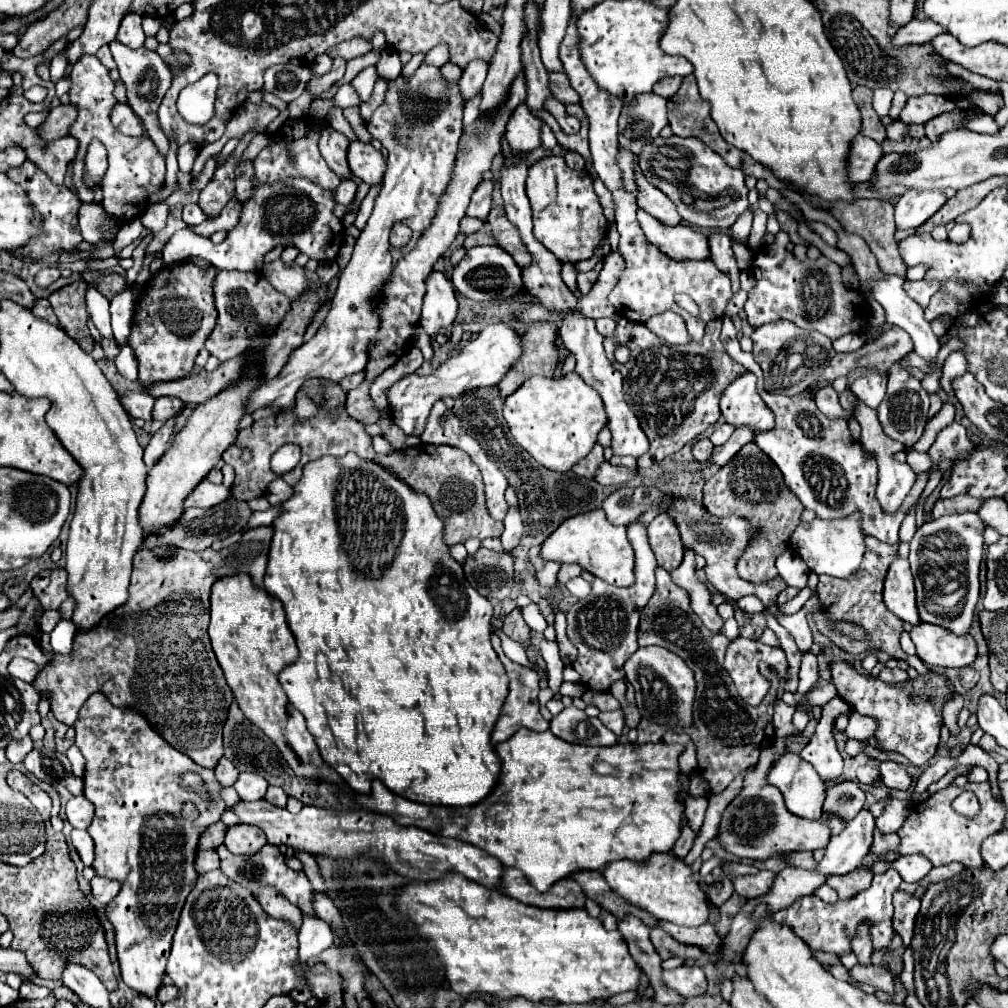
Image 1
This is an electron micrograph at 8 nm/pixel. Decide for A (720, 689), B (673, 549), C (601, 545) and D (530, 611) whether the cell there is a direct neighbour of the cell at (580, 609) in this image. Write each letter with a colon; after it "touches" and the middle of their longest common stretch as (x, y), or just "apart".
A: touches (645, 605)
B: touches (651, 546)
C: touches (633, 566)
D: apart

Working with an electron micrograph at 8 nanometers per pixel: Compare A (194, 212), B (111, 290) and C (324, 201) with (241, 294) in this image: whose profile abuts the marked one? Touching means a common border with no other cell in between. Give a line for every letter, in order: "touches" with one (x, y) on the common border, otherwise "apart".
A: apart
B: apart
C: touches (237, 269)

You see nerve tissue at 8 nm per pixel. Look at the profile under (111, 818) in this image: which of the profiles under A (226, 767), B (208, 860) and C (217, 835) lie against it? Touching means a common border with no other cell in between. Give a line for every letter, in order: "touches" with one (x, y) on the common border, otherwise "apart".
A: touches (216, 779)
B: touches (194, 863)
C: touches (203, 831)

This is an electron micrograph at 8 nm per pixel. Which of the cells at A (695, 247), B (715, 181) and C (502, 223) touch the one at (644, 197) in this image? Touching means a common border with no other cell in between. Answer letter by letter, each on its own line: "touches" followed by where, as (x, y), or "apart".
A: touches (657, 217)
B: touches (657, 188)
C: apart

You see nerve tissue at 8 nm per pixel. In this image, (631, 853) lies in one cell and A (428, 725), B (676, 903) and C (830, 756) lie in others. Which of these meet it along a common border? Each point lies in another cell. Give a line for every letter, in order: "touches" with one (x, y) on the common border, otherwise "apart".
A: touches (421, 802)
B: touches (636, 859)
C: apart

